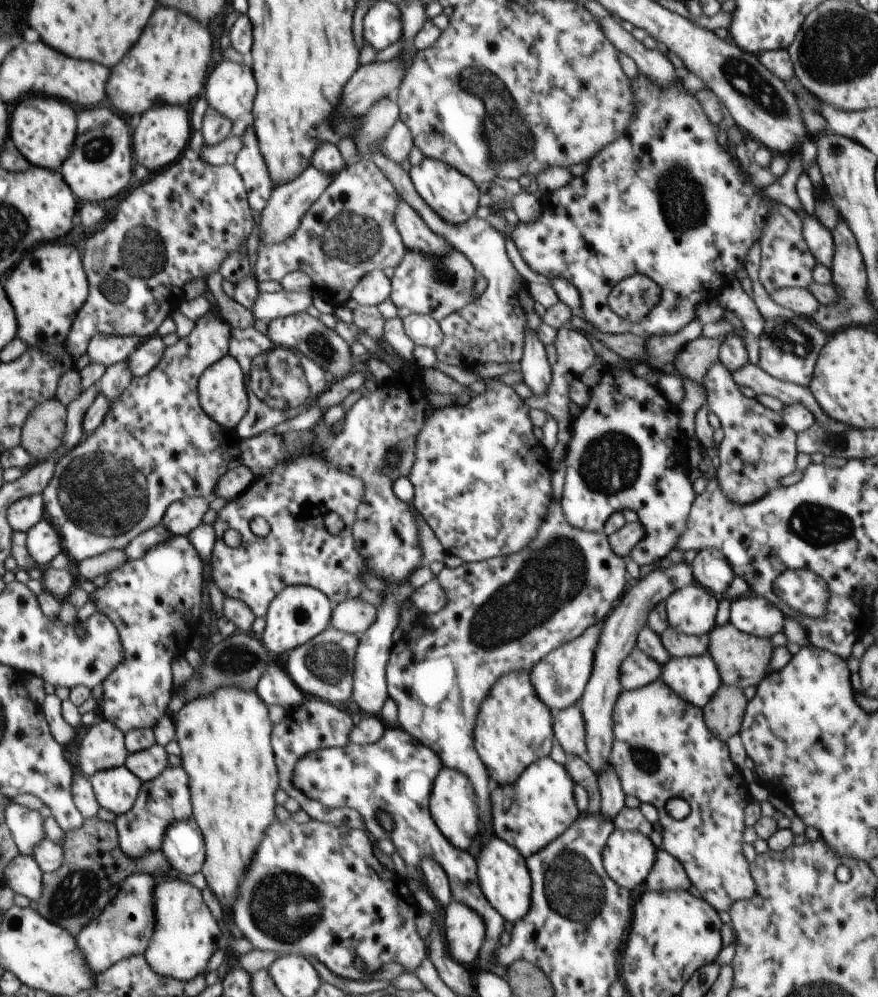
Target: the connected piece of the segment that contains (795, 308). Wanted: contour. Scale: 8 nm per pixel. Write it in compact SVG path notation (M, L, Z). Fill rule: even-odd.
M784 287L772 291L768 296L782 308L791 310L799 317L808 317L820 306L809 289Z

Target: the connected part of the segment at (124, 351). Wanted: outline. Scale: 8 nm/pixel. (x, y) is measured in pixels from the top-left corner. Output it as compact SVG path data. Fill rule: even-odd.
M98 335L89 342L81 363L100 363L108 368L111 364L126 361L142 341L138 335Z

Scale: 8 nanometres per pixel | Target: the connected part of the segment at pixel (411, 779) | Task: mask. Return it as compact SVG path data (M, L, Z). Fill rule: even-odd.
M387 724L378 742L367 745L350 742L343 747L307 752L295 764L293 782L300 792L321 802L326 808L348 806L358 811L363 823L365 822L366 832L375 842L385 836L377 816L379 813L388 813L393 820L393 829L387 836L394 842L396 852L410 868L413 880L417 878L416 866L426 855L434 857L442 865L449 880L452 900L474 909L482 917L486 927L485 943L480 949L476 968L506 978L507 967L493 963L493 954L501 945L500 934L504 931L506 920L491 906L479 887L477 860L468 851L460 851L453 846L436 826L429 809L432 785L442 767L444 766L438 753L404 729Z

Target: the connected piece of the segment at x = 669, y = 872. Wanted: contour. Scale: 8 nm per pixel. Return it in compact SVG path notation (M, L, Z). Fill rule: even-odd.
M664 849L657 850L654 866L644 884L646 890L656 892L688 891L692 886L680 861Z

